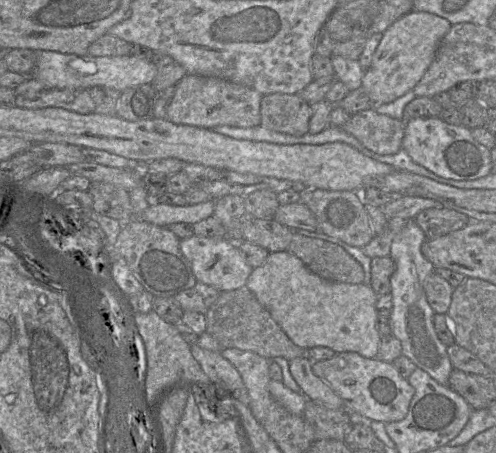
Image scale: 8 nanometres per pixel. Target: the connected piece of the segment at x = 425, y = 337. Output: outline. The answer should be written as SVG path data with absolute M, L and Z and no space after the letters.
M413 219L408 220L392 242L390 257L395 263L395 271L390 280L393 306L389 318L392 334L401 342L402 355L438 383L448 385L449 375L454 368L447 354L447 346L440 341L435 332L434 311L427 302L424 290L424 281L434 269L434 265L421 252L421 246L426 239L424 232Z

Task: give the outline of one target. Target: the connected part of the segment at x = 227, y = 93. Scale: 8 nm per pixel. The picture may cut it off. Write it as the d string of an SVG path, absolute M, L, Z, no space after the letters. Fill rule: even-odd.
M186 74L175 85L166 118L175 124L209 129L219 125L253 127L261 124L260 103L262 97L261 93L248 86L217 77Z

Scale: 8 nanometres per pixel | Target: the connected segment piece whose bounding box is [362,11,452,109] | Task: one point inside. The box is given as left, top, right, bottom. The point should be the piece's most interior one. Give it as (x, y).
(408, 47)

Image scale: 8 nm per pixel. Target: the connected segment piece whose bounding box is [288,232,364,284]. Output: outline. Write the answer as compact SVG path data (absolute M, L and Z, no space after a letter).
M293 232L288 251L300 258L310 271L327 281L363 283L362 266L337 244Z

